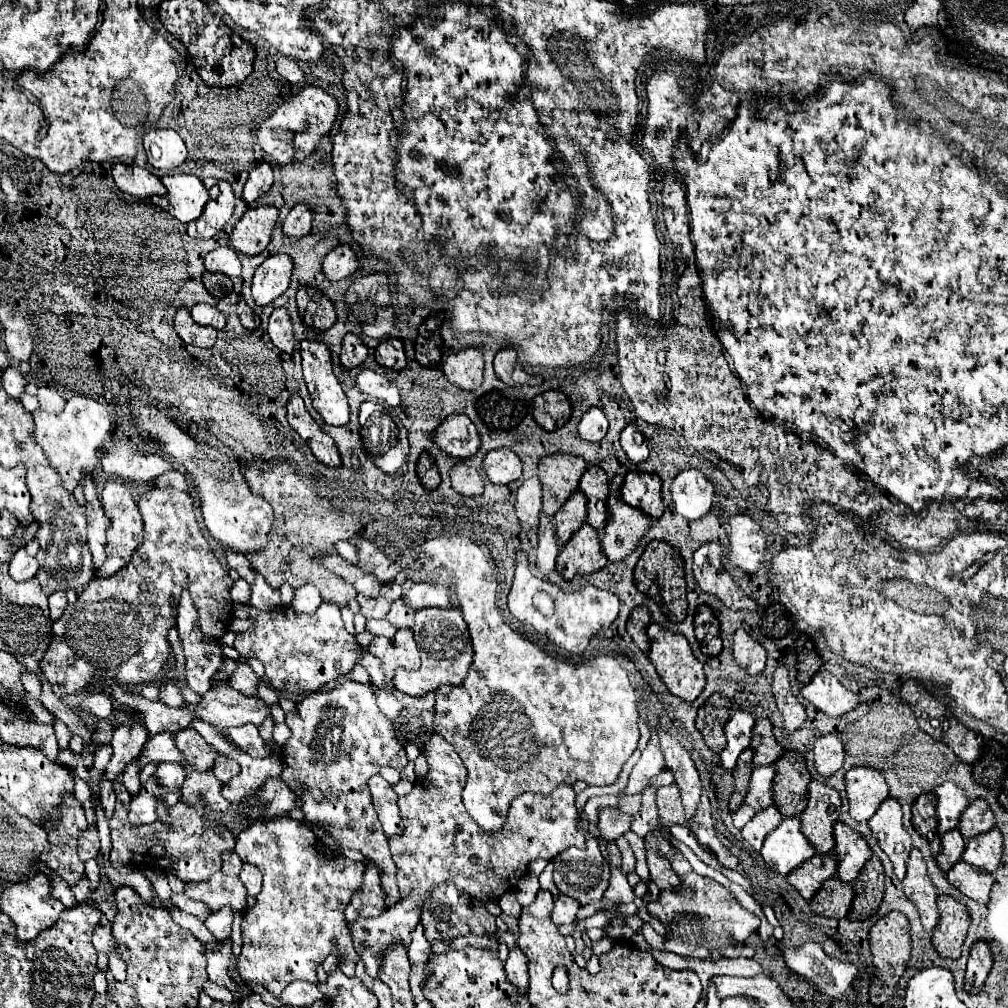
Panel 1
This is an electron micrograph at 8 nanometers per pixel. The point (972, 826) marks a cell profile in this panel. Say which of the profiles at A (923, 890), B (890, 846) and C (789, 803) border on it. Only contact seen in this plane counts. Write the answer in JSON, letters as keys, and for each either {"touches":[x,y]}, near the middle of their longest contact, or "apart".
{"A":"apart","B":"apart","C":"apart"}

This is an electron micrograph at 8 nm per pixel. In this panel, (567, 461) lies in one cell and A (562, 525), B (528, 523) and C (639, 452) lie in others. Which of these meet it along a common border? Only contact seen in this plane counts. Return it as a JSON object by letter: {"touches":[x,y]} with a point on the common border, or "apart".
{"A":{"touches":[564,503]},"B":{"touches":[541,492]},"C":"apart"}

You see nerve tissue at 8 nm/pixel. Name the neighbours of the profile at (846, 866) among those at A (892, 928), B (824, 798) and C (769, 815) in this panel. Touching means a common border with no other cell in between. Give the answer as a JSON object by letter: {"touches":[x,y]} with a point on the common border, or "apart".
{"A":"apart","B":{"touches":[833,836]},"C":"apart"}

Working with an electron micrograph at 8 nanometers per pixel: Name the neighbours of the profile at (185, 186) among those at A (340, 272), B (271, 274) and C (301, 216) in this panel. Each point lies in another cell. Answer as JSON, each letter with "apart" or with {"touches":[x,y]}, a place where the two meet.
{"A":"apart","B":"apart","C":"apart"}

